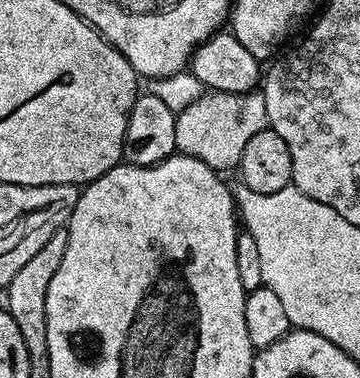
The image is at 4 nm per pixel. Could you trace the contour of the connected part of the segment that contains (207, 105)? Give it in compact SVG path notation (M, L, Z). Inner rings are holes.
M258 91L205 92L194 103L177 112L176 119L176 151L200 159L219 173L235 170L248 140L268 127L267 107Z

